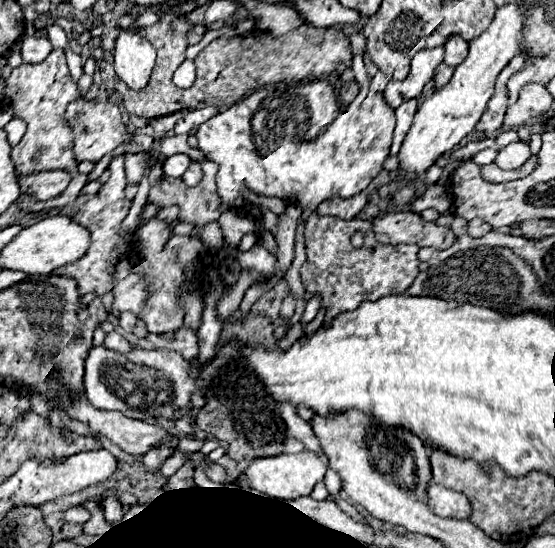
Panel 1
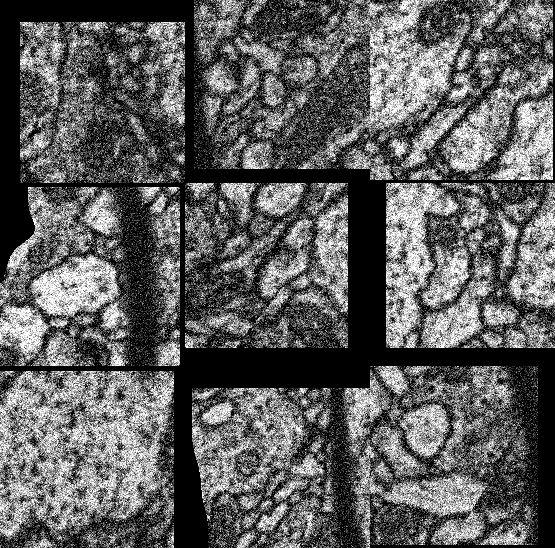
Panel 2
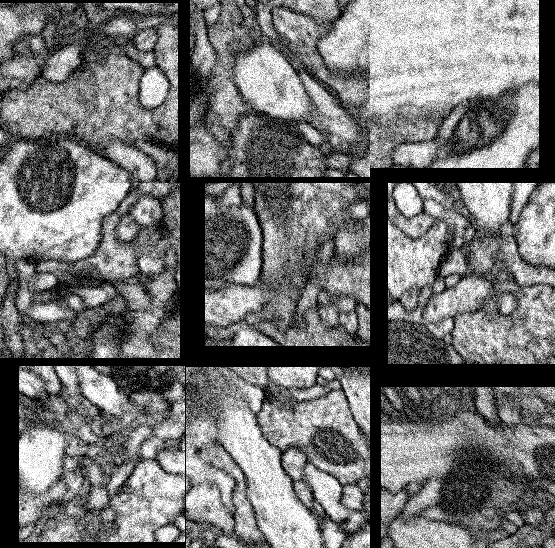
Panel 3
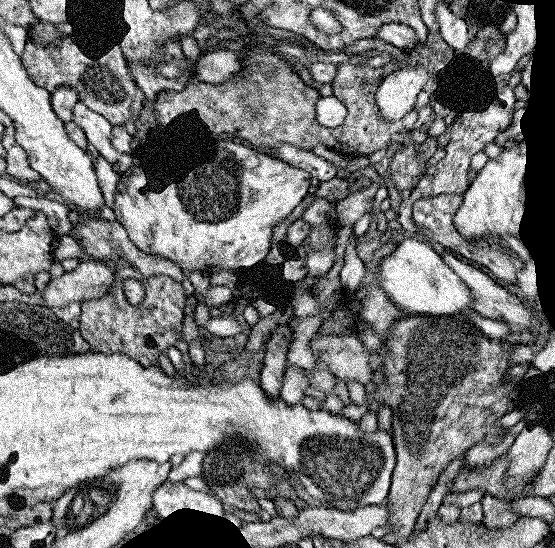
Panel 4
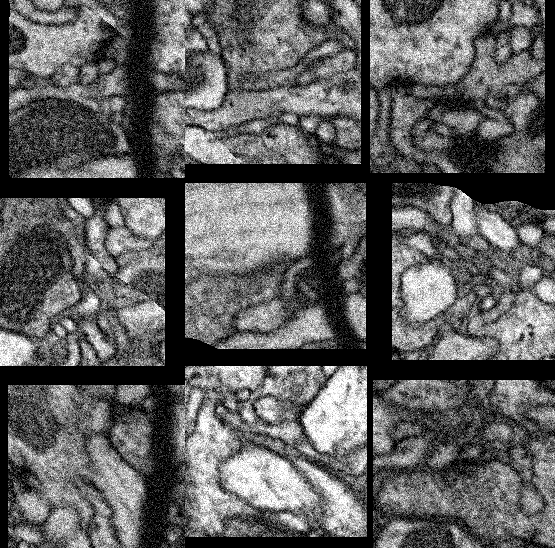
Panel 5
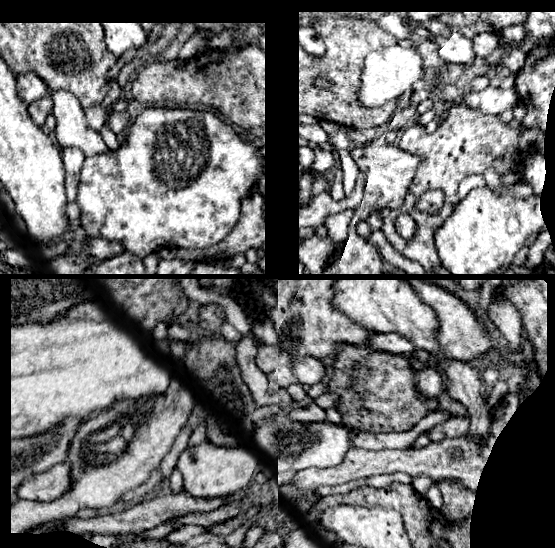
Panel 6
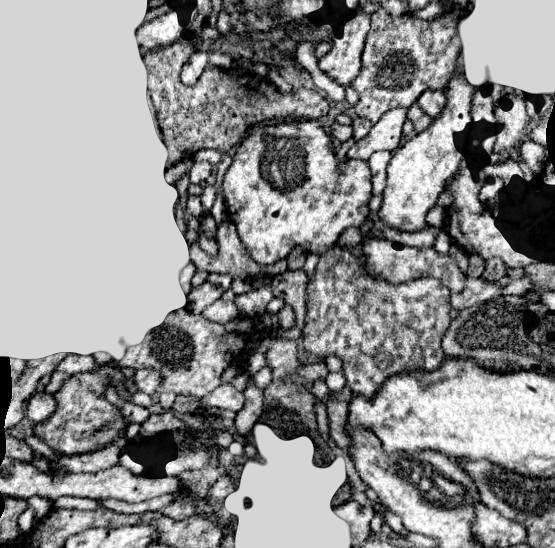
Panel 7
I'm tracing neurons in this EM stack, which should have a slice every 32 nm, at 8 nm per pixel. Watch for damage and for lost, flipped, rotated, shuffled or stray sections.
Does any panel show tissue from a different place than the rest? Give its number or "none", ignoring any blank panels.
2

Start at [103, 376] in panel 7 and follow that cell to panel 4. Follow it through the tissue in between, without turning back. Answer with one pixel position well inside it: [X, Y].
[449, 409]

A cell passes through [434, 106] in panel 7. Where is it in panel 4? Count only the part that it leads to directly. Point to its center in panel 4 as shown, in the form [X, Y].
[64, 97]

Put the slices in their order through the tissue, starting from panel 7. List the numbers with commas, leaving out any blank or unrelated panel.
7, 6, 5, 1, 3, 4

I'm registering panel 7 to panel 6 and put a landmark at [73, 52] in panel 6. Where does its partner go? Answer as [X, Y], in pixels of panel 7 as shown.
[391, 73]

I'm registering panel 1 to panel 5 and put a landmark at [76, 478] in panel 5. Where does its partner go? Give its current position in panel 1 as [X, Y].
[523, 54]

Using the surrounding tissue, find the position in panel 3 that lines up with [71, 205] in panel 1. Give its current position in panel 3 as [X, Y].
[263, 35]

